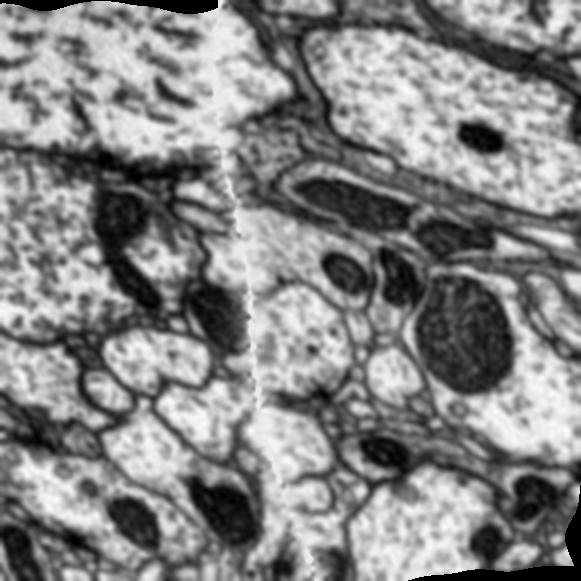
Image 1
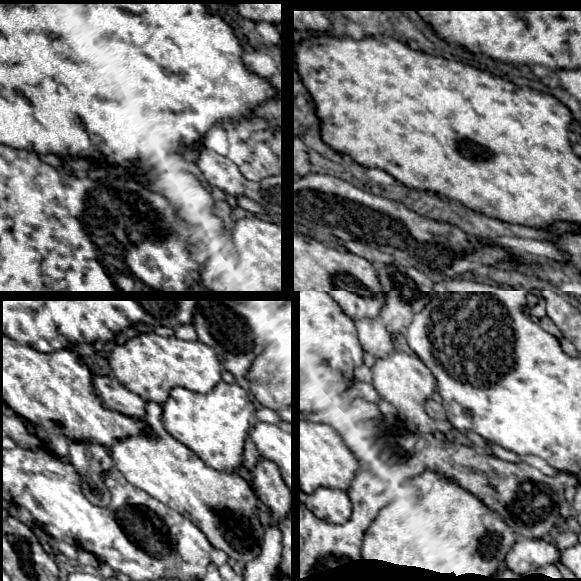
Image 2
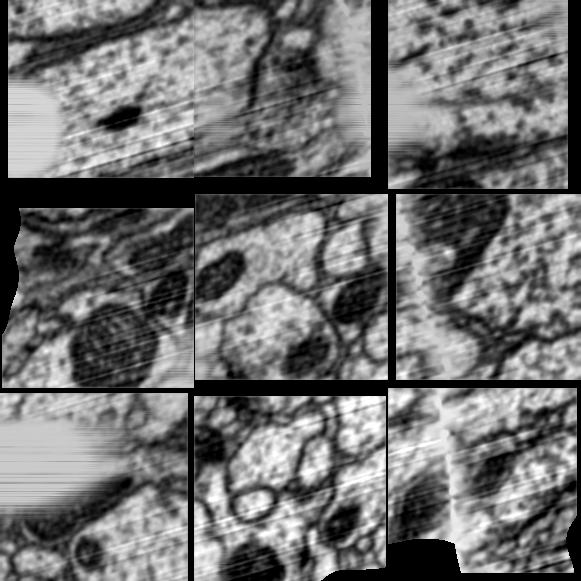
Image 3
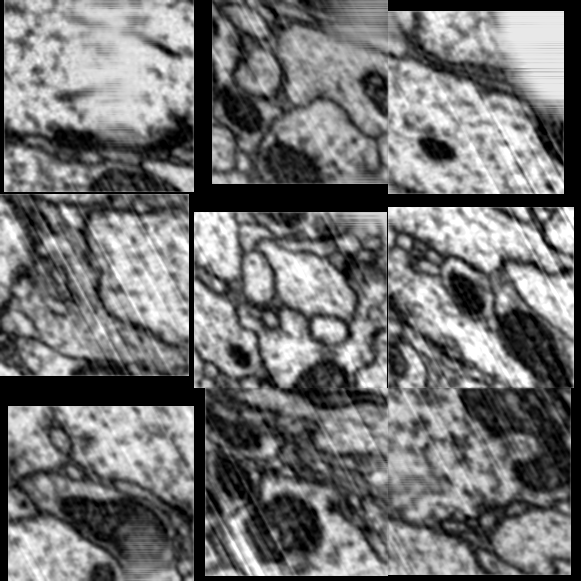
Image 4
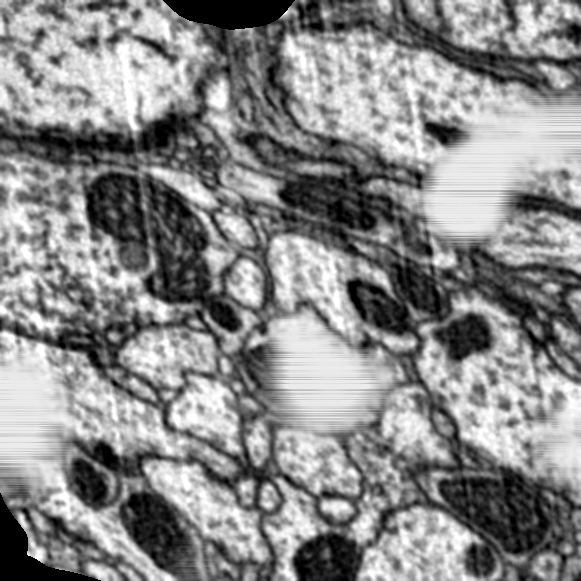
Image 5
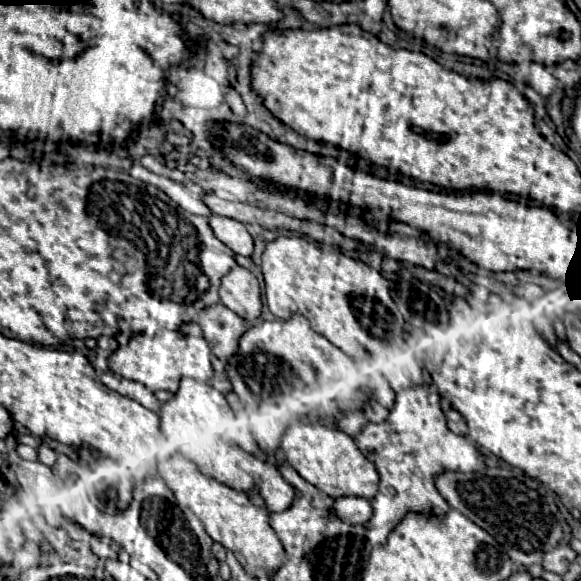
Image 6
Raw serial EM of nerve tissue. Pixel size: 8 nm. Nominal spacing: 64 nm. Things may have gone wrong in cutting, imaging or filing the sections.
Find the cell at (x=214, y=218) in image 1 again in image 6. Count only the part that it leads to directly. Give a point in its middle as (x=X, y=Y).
(x=230, y=231)

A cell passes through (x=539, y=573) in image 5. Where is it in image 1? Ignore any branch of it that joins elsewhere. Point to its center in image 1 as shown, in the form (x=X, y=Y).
(x=520, y=554)

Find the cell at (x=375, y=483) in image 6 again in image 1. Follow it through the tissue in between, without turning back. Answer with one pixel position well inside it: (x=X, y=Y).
(x=294, y=441)

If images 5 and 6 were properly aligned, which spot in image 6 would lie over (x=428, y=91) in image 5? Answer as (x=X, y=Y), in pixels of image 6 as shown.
(x=418, y=94)

